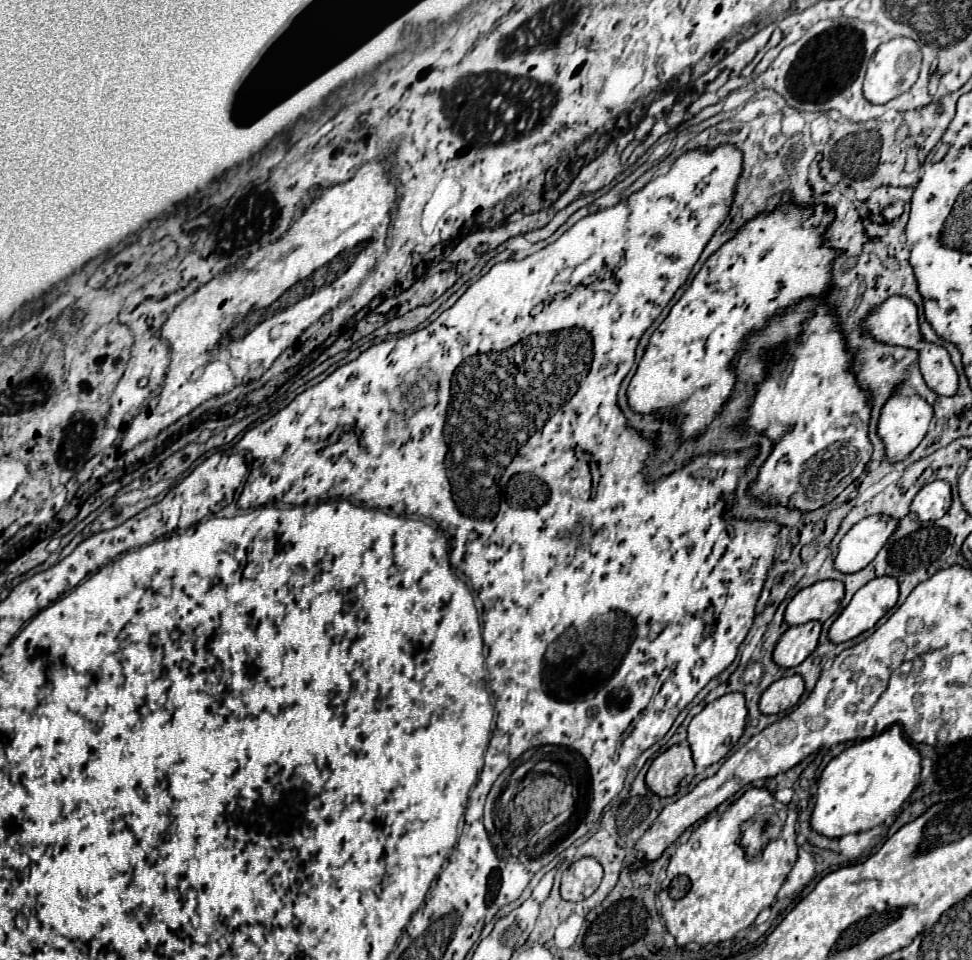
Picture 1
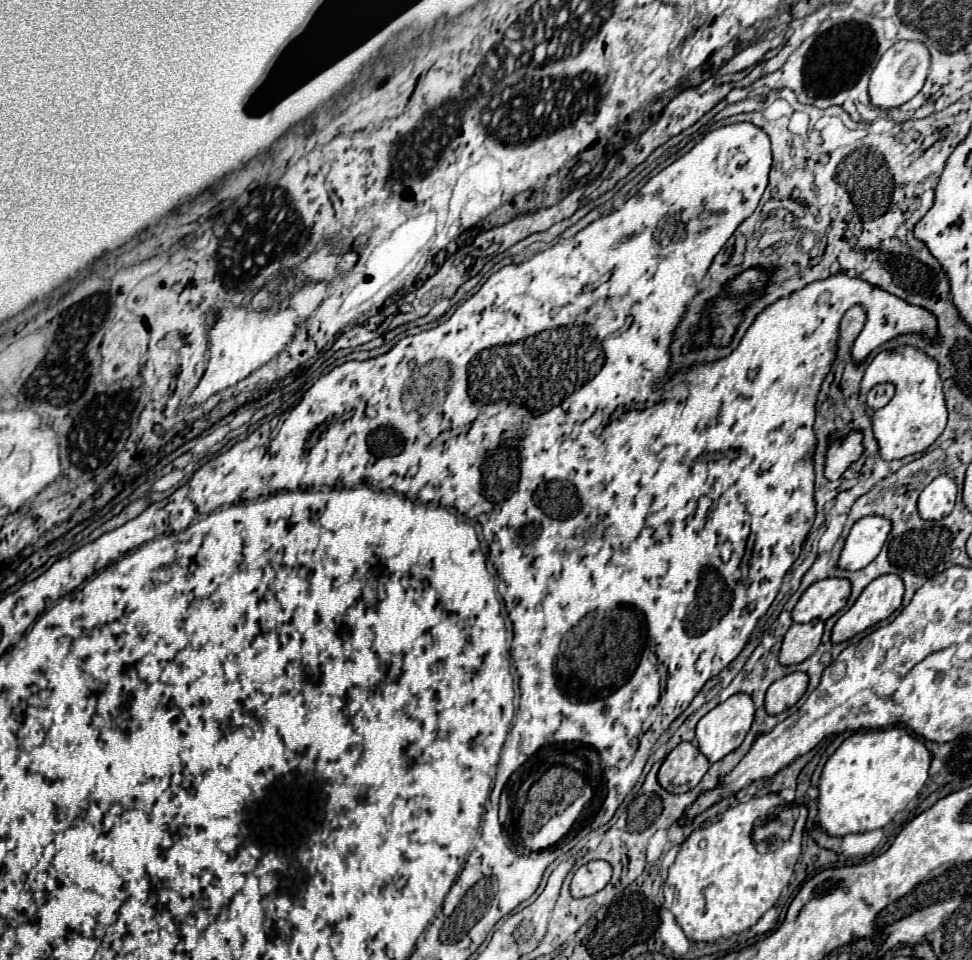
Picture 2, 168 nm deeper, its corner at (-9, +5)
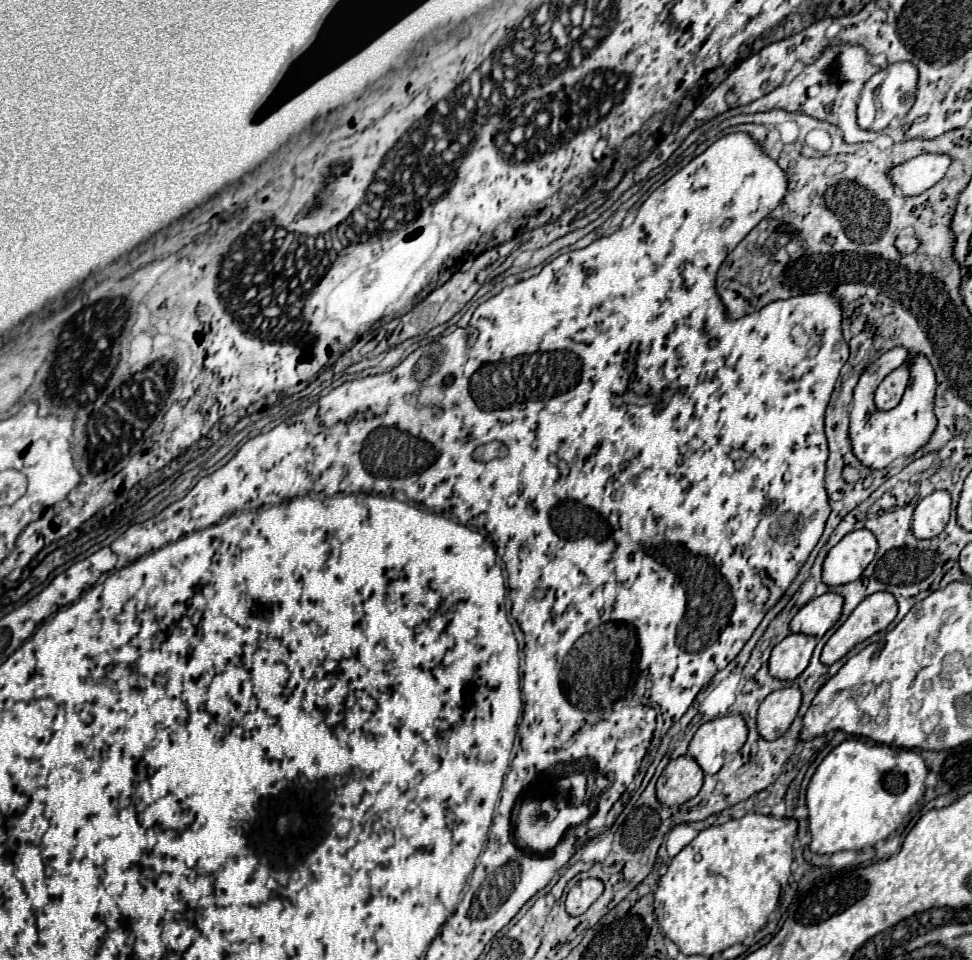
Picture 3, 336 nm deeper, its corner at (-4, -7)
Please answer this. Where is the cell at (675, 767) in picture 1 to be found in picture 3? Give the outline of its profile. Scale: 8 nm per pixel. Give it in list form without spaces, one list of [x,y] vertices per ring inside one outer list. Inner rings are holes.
[[[679,756],[667,764],[657,780],[657,800],[667,806],[681,806],[699,794],[703,770],[691,756]]]

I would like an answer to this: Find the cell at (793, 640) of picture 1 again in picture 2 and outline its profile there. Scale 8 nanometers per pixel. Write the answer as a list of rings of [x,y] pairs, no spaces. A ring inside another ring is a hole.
[[[812,620],[806,624],[792,624],[784,636],[778,660],[784,666],[790,664],[800,664],[808,656],[812,656],[820,644],[824,632],[824,622],[822,620]]]

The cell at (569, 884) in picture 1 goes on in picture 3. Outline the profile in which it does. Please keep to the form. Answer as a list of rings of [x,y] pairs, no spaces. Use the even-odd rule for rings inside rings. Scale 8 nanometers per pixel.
[[[597,878],[579,880],[577,884],[573,884],[573,888],[567,894],[567,900],[565,900],[567,912],[571,916],[583,914],[601,896],[601,892],[603,892],[601,880],[597,880]]]

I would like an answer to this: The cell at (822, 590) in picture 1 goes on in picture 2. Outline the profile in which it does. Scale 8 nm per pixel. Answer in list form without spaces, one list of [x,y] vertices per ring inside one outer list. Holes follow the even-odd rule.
[[[826,578],[814,582],[792,610],[794,622],[810,622],[814,618],[828,620],[840,612],[850,596],[850,582],[844,578]]]

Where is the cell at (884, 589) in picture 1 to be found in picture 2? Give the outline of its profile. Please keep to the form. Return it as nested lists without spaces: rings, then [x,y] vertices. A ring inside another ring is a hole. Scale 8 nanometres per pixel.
[[[896,574],[880,576],[872,580],[864,592],[858,596],[854,606],[840,616],[832,630],[832,644],[846,642],[848,638],[860,634],[862,630],[886,620],[902,604],[904,584]]]

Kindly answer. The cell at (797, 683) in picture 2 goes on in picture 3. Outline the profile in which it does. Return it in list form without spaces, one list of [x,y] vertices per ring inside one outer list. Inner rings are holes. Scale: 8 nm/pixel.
[[[797,686],[771,692],[759,706],[757,730],[765,740],[779,738],[795,720],[801,704],[801,690]]]

